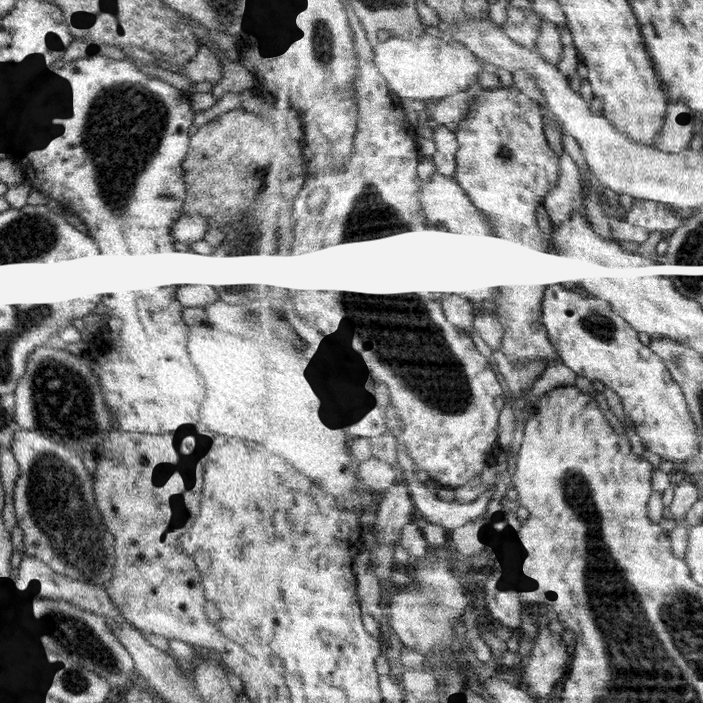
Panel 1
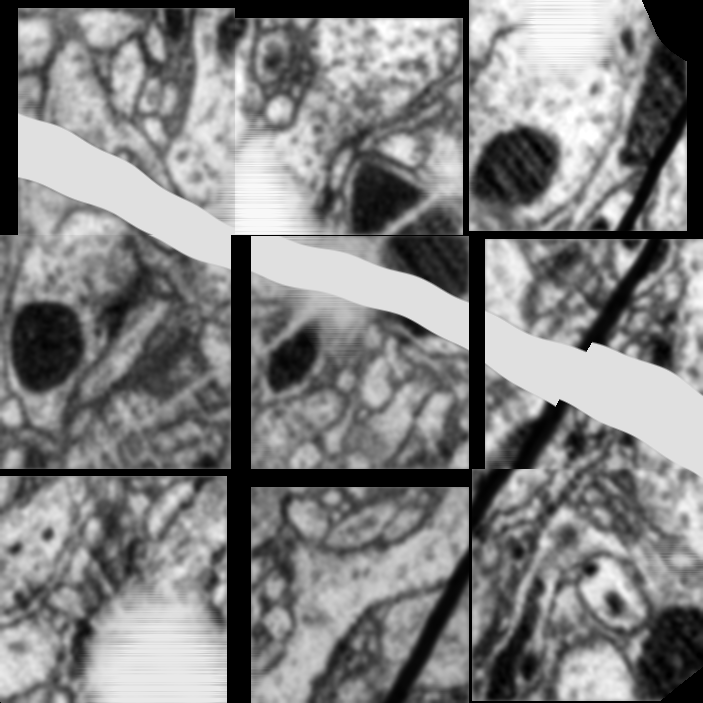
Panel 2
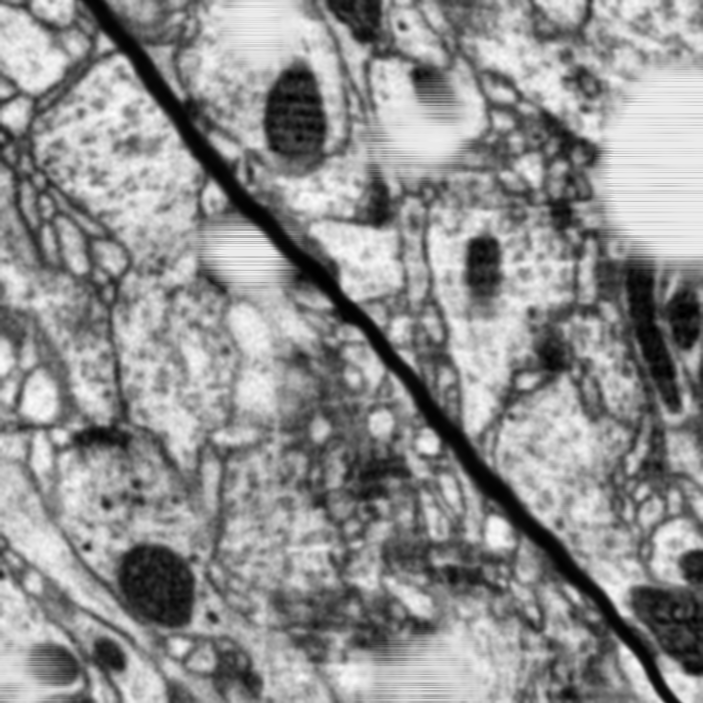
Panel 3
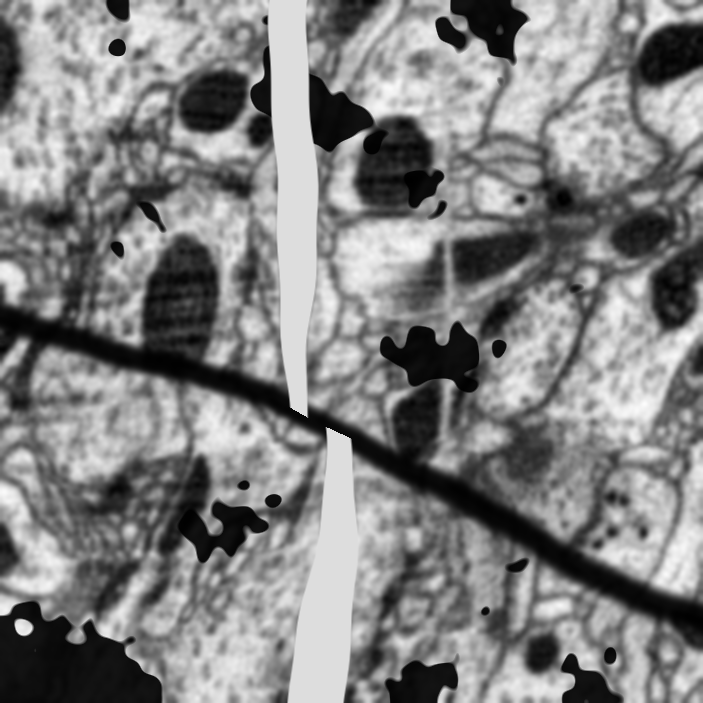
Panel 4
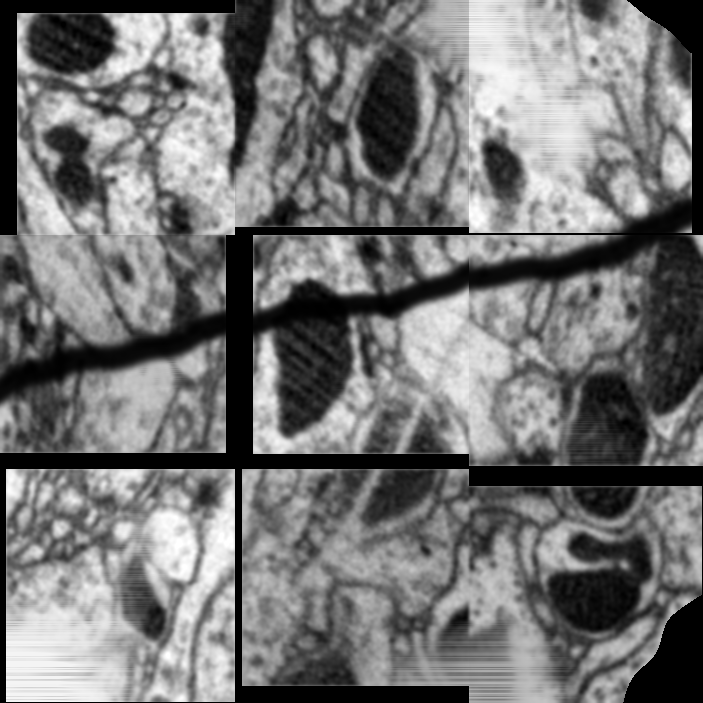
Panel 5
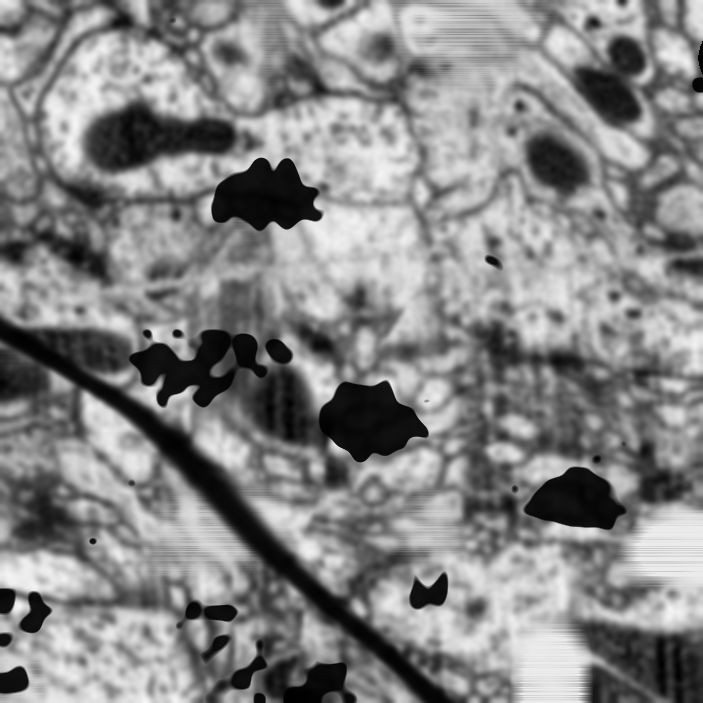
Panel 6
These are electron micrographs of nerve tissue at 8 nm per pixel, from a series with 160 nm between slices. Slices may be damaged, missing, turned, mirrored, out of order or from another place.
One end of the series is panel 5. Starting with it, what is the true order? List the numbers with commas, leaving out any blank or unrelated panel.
5, 1, 6, 3, 2, 4

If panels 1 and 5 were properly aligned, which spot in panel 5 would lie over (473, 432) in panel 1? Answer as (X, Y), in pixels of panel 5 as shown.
(310, 270)

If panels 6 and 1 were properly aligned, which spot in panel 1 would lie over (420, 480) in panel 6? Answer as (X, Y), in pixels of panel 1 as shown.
(457, 460)

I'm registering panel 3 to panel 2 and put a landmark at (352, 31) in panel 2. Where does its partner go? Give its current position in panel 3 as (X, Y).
(101, 155)

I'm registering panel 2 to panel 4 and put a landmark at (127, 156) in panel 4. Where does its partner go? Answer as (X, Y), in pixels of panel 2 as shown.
(639, 347)

